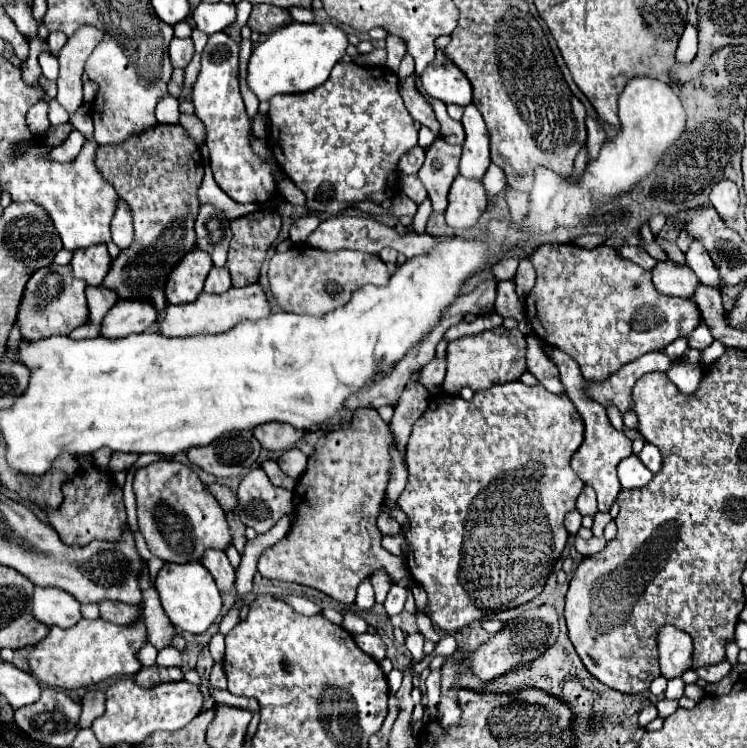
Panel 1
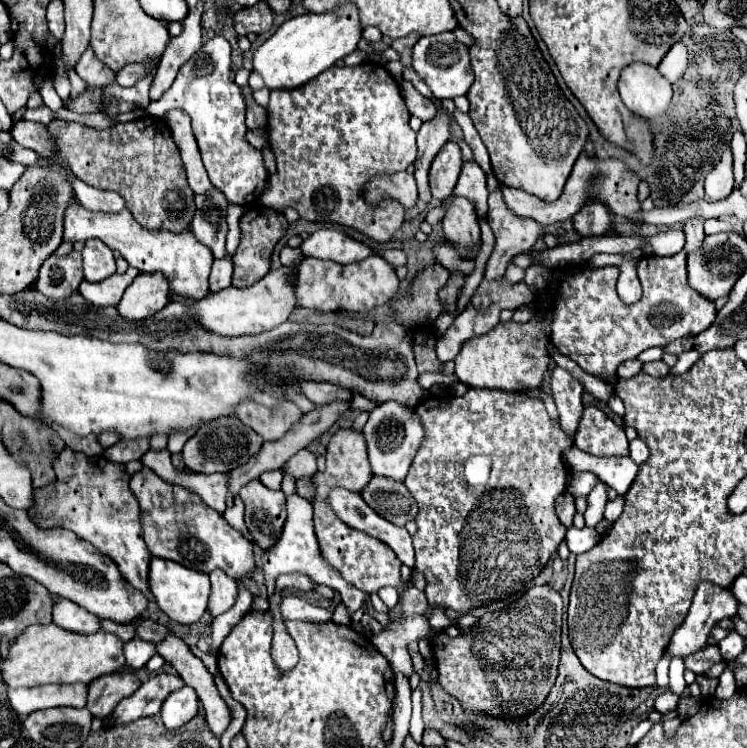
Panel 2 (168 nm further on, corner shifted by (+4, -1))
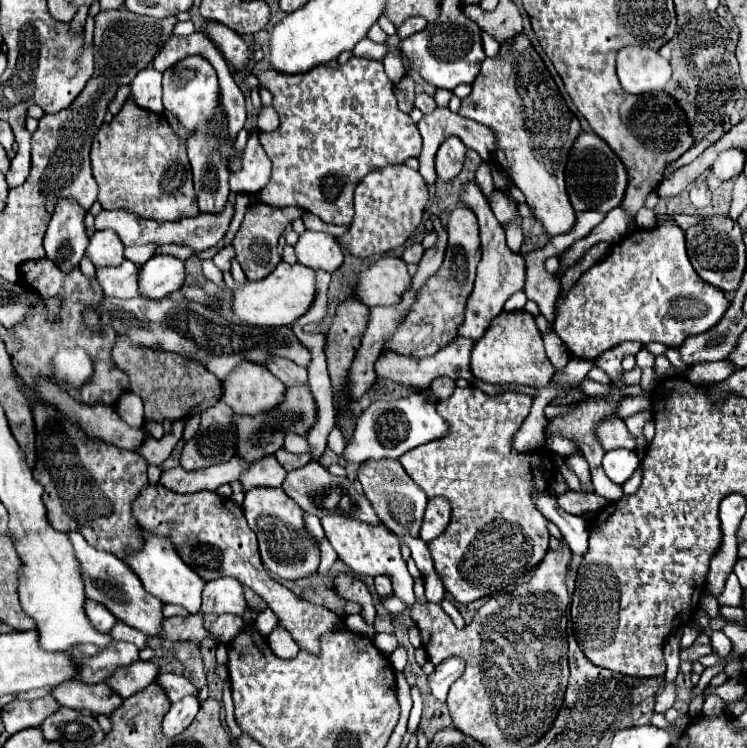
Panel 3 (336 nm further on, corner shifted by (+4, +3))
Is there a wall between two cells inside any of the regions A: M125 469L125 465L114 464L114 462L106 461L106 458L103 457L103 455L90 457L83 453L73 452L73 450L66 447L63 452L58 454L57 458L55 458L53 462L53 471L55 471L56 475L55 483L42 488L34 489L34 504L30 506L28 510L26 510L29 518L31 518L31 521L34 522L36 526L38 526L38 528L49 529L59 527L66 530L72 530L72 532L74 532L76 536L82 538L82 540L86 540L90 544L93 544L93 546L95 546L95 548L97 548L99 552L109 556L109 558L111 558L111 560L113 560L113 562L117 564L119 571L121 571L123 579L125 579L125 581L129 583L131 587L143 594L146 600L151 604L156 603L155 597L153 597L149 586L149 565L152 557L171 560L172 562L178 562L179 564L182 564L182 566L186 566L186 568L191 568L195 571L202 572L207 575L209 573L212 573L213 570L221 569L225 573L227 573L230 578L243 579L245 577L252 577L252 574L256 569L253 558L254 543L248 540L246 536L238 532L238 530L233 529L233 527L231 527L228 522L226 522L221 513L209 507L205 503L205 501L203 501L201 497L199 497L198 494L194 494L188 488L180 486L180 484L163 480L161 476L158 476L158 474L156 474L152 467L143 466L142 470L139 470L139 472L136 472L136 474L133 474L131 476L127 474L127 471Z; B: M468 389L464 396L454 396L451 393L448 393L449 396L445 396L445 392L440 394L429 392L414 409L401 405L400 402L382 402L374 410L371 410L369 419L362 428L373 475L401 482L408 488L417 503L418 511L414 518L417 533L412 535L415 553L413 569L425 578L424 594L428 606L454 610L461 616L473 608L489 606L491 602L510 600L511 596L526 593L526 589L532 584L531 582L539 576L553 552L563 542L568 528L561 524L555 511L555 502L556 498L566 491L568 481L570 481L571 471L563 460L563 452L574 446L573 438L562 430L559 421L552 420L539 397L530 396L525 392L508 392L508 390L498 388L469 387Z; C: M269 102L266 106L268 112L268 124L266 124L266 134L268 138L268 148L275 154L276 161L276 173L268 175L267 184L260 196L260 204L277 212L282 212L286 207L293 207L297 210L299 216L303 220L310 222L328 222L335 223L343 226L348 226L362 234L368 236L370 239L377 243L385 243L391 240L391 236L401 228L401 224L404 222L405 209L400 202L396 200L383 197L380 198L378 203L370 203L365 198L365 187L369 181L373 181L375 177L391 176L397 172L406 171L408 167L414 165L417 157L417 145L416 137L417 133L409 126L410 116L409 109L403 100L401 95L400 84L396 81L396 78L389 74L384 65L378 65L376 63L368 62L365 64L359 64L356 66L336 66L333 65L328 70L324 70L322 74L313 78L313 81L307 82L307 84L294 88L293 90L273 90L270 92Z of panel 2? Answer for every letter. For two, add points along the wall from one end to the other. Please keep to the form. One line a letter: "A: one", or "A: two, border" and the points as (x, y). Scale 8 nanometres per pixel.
A: two, border (130, 476), (129, 489), (138, 503), (141, 535), (148, 552), (152, 556)
B: two, border (414, 409), (423, 427), (423, 437), (417, 446), (402, 483)
C: one

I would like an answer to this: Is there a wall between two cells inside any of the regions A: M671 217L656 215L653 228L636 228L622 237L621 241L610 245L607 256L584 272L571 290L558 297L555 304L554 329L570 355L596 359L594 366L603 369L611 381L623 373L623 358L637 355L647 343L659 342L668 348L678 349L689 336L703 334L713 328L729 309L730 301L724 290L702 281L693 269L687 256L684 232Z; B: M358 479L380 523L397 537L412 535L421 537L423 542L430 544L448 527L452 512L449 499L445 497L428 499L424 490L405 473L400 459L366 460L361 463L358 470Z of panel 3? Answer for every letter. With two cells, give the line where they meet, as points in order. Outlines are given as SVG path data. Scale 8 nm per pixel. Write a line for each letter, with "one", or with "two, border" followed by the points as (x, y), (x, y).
A: two, border (643, 345), (639, 341), (625, 340), (607, 349), (595, 358)
B: two, border (428, 499), (419, 528), (420, 536)

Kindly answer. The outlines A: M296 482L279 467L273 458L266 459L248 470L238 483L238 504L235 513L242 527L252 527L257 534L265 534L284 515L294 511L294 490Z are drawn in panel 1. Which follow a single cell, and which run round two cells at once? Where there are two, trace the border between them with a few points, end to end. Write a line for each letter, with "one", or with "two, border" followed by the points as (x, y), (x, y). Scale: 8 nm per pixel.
A: two, border (260, 465), (266, 477), (275, 486), (282, 486), (293, 491)

